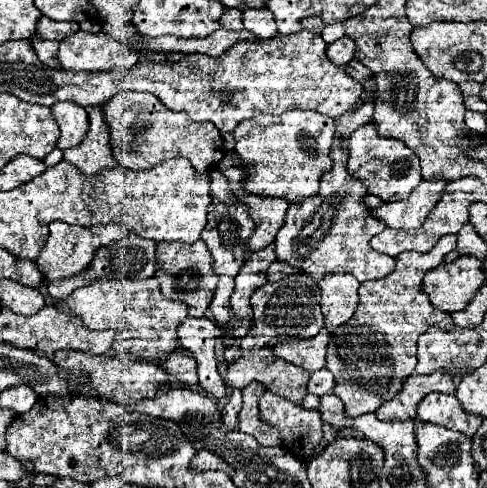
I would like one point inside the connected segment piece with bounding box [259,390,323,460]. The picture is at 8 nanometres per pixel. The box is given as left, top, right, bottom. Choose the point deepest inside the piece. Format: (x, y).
(301, 431)

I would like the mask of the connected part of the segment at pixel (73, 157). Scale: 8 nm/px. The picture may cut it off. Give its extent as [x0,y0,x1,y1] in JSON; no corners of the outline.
[63,106,117,176]

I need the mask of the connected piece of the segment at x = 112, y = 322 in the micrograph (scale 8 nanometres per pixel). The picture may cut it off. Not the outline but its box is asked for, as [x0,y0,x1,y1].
[57,278,187,330]

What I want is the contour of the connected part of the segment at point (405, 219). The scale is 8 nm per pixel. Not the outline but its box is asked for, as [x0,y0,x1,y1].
[371,180,447,230]

